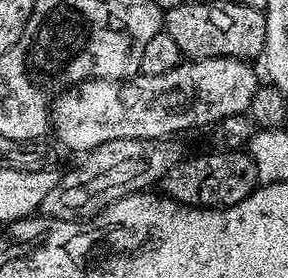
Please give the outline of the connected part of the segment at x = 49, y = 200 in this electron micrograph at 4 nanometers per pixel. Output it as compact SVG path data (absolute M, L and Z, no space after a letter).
M173 137L120 139L107 141L94 151L84 152L80 156L81 164L58 178L55 189L47 193L40 210L54 219L92 220L104 207L111 205L113 200L160 184L169 170L183 158L183 152L177 141Z

